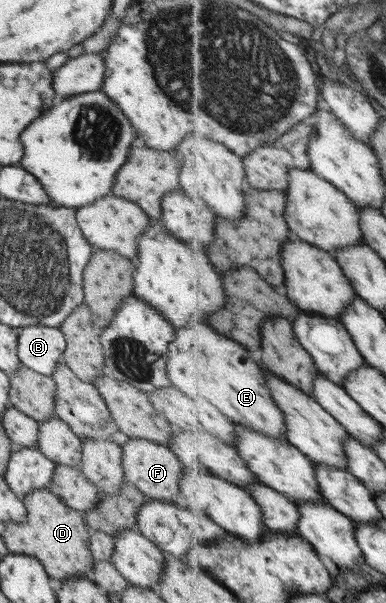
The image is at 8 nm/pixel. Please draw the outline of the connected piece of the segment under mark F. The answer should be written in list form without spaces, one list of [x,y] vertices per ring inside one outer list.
[[[129,439],[120,449],[123,476],[127,483],[135,486],[147,499],[166,504],[181,504],[183,498],[180,496],[178,482],[179,476],[186,469],[168,447],[142,439]]]

